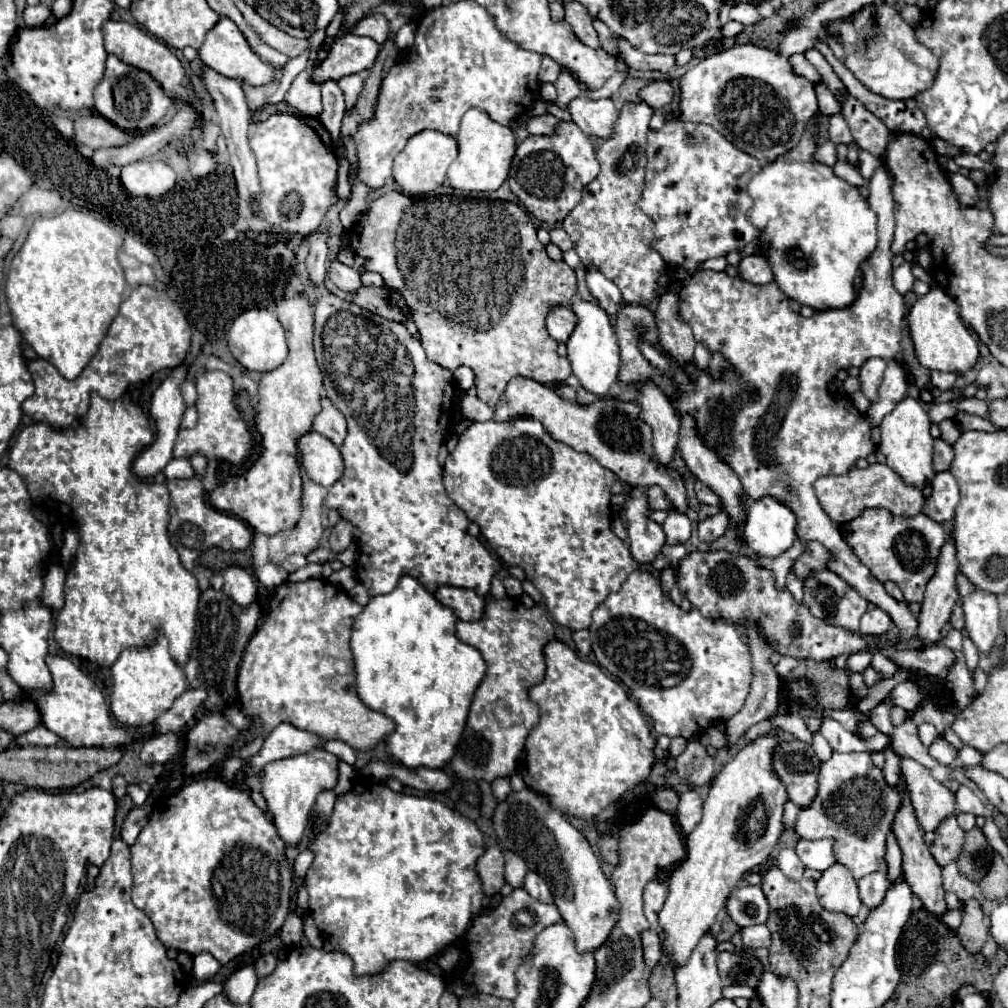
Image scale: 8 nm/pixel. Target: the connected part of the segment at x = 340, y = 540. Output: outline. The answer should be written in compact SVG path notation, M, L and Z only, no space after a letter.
M341 517L341 521L339 521L331 531L333 531L333 533L331 533L329 541L331 541L331 549L333 549L335 553L347 549L349 543L353 541L353 525L351 525L347 519L343 519L343 517Z

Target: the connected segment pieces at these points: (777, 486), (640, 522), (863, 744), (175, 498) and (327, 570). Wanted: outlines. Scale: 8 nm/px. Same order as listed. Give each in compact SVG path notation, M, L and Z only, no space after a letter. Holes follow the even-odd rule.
M881 165L869 179L869 199L867 201L879 217L879 223L877 223L879 243L877 243L875 255L871 255L871 259L867 259L867 263L863 265L863 287L861 287L861 293L857 295L855 303L851 303L849 307L817 311L813 317L803 317L801 313L791 311L787 297L779 291L779 287L775 287L775 283L753 285L741 277L729 277L725 271L721 271L721 273L699 271L699 273L691 275L689 283L681 291L679 313L691 325L695 339L703 339L709 345L709 351L719 351L731 366L731 369L723 371L721 377L715 379L707 371L699 369L697 365L695 365L695 371L689 375L689 373L685 373L683 365L677 363L677 359L673 359L665 349L661 349L661 351L667 357L673 375L669 377L663 371L659 371L657 367L653 367L639 351L641 335L635 329L635 327L643 327L645 329L643 339L651 345L659 345L655 315L653 315L653 311L649 311L643 305L623 305L621 307L617 321L615 321L615 335L621 345L621 369L619 369L617 381L623 387L633 385L639 391L643 387L643 381L651 379L669 397L669 401L673 403L673 407L679 415L693 415L695 423L697 423L697 433L701 435L703 443L709 449L713 449L735 471L735 475L743 483L747 497L757 501L757 499L769 495L775 501L787 505L797 517L795 533L803 545L803 551L807 551L809 541L819 541L831 553L831 559L827 561L827 569L837 573L841 579L845 579L867 601L875 603L879 609L889 613L893 623L899 627L899 635L903 635L903 639L909 641L917 633L917 619L907 609L907 603L899 603L899 601L891 599L891 595L887 595L883 585L877 579L871 579L871 573L867 571L867 567L863 567L859 563L859 559L855 559L855 553L851 551L851 547L847 547L847 543L843 543L843 537L839 535L839 525L835 521L831 521L829 515L821 509L821 505L815 497L815 491L813 491L813 483L819 477L845 475L855 465L857 459L867 457L871 451L875 451L875 443L871 441L871 425L869 425L867 417L855 409L855 405L849 397L833 395L827 389L827 385L835 379L839 369L849 369L849 365L861 367L871 357L881 357L887 361L887 359L891 359L891 355L901 353L899 341L901 341L903 319L905 319L907 307L905 307L903 295L897 293L897 289L893 287L893 277L891 277L893 253L889 251L889 247L891 247L891 239L893 239L893 231L895 231L895 219L893 219L895 201L891 195L891 185L893 185L893 177L885 165ZM797 373L803 375L803 379L799 379L799 381L787 379L787 381L779 383L785 374Z
M633 487L627 497L627 535L631 555L639 565L651 563L665 545L663 529L649 519L647 499L639 487Z
M823 717L819 731L827 739L831 749L839 751L839 753L881 750L885 747L882 744L888 743L888 737L881 732L877 732L869 739L859 739L851 731L847 731L839 721L835 721L833 717Z
M191 477L191 479L171 479L171 481L165 481L167 489L169 489L169 495L171 495L171 501L169 501L169 541L171 545L175 547L175 551L179 553L179 559L181 559L181 565L189 571L193 571L195 563L197 563L197 557L209 549L209 547L215 547L215 545L225 545L223 543L223 535L227 535L227 539L233 535L233 547L235 551L243 551L249 547L251 543L251 537L253 537L253 531L249 529L249 525L233 515L227 515L227 513L221 513L217 509L213 509L211 505L207 505L207 499L205 499L205 489L201 485L201 479L199 477Z
M309 563L303 569L289 573L287 581L295 583L295 581L307 581L307 579L313 579L313 577L325 577L327 579L331 573L333 573L333 569L331 569L329 563L323 563L323 565L321 563Z

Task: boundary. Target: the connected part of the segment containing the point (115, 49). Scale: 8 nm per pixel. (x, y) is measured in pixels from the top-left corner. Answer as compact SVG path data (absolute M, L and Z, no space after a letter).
M105 21L103 23L103 37L105 37L105 51L117 55L121 61L131 63L133 67L139 67L143 71L151 71L151 75L155 75L155 79L159 79L159 83L163 83L163 89L179 101L187 101L189 99L189 83L187 83L187 75L185 69L181 65L181 61L167 49L167 45L163 45L161 41L157 41L155 37L147 35L145 31L141 31L137 25L127 23L127 21Z

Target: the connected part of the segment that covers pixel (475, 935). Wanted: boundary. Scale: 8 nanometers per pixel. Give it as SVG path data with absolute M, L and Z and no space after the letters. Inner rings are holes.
M513 889L511 895L503 897L503 901L495 909L485 909L477 915L467 931L467 951L469 951L469 967L471 967L471 983L465 985L461 977L447 985L447 991L461 999L467 993L483 993L499 999L515 999L517 997L517 977L515 971L523 963L523 959L531 953L535 937L549 925L559 923L561 913L555 905L539 903L525 889ZM523 911L529 913L529 923L523 923Z

